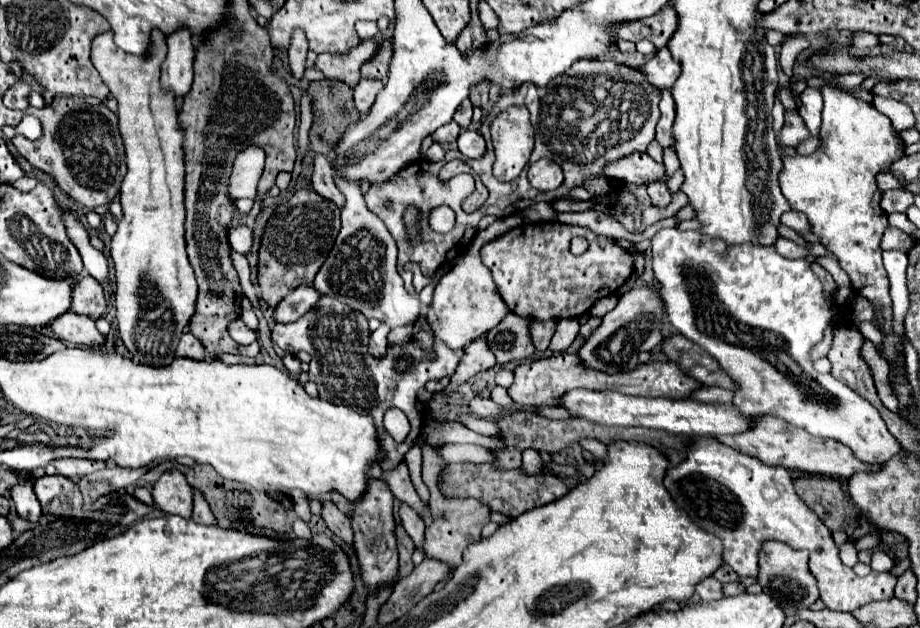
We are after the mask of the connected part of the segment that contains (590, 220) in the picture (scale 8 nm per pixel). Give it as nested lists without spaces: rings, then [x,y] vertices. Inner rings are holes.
[[[592,209],[578,213],[560,213],[556,217],[555,222],[587,227],[595,234],[615,239],[627,239],[634,243],[650,240],[660,228],[664,228],[664,226],[668,226],[668,224],[670,224],[670,226],[678,226],[678,218],[670,216],[670,218],[664,218],[664,220],[656,222],[656,224],[652,224],[648,230],[634,234],[626,230],[621,223],[611,217]]]

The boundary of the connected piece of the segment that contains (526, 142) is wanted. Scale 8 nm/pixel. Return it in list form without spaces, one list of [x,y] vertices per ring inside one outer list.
[[[510,106],[490,122],[494,144],[494,176],[498,180],[514,180],[528,164],[534,148],[534,128],[524,106]]]

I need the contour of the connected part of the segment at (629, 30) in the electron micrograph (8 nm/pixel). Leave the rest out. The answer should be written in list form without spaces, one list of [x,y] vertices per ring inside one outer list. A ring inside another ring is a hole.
[[[666,6],[654,16],[640,18],[640,20],[630,20],[630,22],[620,22],[610,34],[612,38],[624,38],[624,40],[650,40],[656,48],[664,48],[674,32],[678,30],[678,14],[674,8]]]

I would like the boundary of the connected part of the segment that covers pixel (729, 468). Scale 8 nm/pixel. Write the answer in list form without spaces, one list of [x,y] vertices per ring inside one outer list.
[[[698,440],[688,448],[688,458],[680,464],[680,468],[670,468],[664,478],[666,490],[672,494],[674,502],[694,518],[694,524],[704,528],[706,532],[714,534],[724,544],[724,562],[732,566],[732,570],[740,576],[752,576],[758,574],[758,548],[764,540],[780,540],[788,544],[794,550],[808,550],[810,552],[810,572],[814,574],[820,598],[830,610],[840,612],[852,612],[854,608],[860,608],[874,600],[890,600],[894,596],[896,576],[892,572],[870,572],[866,578],[860,578],[854,574],[852,568],[844,566],[838,548],[832,540],[830,530],[814,516],[806,506],[802,504],[800,496],[796,494],[792,486],[792,474],[786,468],[766,466],[764,462],[746,456],[726,444],[720,444],[718,440]]]

